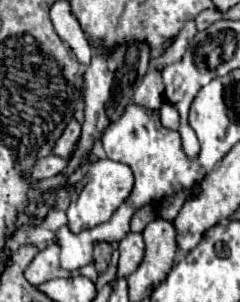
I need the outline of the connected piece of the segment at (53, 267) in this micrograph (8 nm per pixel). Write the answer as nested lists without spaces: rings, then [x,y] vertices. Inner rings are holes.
[[[51,244],[45,250],[41,250],[25,270],[25,278],[33,286],[47,282],[51,278],[61,278],[61,276],[67,278],[69,272],[65,272],[59,266],[59,246],[57,244]]]

